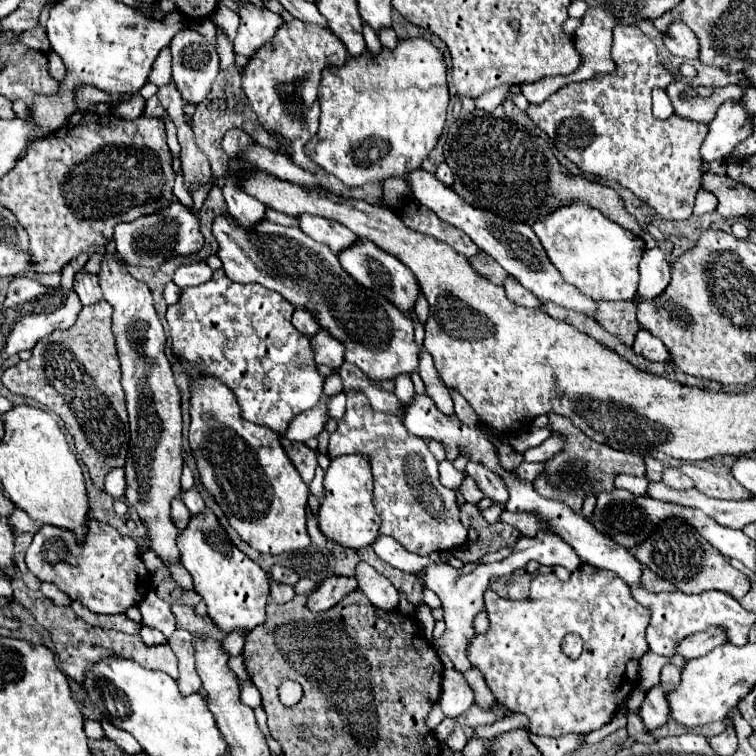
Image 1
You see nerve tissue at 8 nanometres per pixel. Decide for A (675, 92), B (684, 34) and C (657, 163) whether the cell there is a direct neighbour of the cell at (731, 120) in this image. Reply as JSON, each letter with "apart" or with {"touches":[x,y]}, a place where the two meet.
{"A":{"touches":[720,106]},"B":"apart","C":{"touches":[702,142]}}

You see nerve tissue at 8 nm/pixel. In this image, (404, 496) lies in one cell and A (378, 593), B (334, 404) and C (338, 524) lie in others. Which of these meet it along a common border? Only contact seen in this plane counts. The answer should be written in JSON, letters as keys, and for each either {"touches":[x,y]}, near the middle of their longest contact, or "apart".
{"A":"apart","B":{"touches":[345,406]},"C":{"touches":[372,483]}}

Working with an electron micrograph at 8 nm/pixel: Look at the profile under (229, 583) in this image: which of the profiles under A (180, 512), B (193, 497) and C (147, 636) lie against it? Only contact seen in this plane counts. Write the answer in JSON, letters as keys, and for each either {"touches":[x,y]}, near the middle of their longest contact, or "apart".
{"A":{"touches":[187,524]},"B":{"touches":[200,515]},"C":"apart"}

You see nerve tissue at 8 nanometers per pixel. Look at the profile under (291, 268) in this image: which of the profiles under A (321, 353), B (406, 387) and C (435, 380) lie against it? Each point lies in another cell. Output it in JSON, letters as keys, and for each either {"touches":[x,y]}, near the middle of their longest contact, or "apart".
{"A":{"touches":[336,339]},"B":{"touches":[400,374]},"C":{"touches":[418,359]}}

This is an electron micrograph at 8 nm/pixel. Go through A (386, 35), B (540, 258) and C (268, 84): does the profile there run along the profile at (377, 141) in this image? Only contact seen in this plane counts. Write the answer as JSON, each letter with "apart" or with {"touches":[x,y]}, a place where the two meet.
{"A":{"touches":[391,49]},"B":{"touches":[412,172]},"C":{"touches":[320,110]}}

